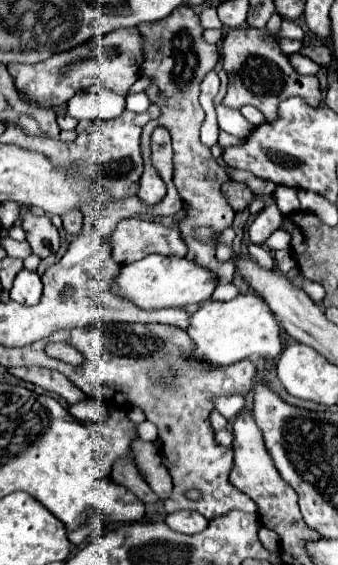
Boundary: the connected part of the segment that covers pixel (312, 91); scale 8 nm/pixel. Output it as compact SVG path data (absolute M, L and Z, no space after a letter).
M252 27L232 29L222 39L220 55L222 55L222 67L228 73L228 93L222 99L222 105L230 105L232 109L238 109L242 105L252 105L272 121L276 117L278 103L288 97L298 95L304 101L308 101L310 107L318 107L322 101L318 79L314 75L298 75L290 67L288 57L276 45L272 45L270 39L262 37L260 29Z

